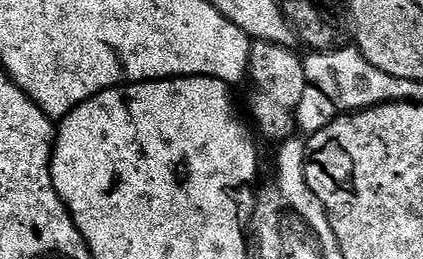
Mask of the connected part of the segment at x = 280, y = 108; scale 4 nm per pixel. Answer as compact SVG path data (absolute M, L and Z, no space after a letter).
M257 40L251 46L251 63L253 65L253 80L255 76L255 101L251 104L251 112L255 115L254 127L259 127L258 135L267 140L284 142L296 135L296 112L298 103L308 87L303 69L303 61L286 44L270 44Z

